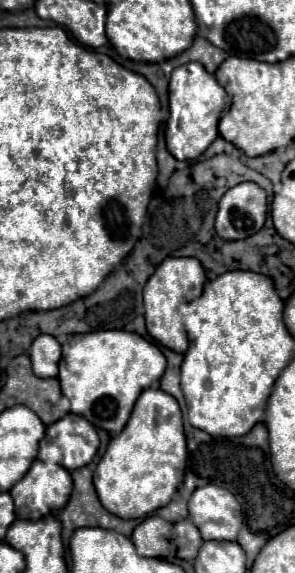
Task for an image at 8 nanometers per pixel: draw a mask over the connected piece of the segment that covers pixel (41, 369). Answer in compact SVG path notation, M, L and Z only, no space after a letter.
M38 335L30 347L30 361L38 377L56 377L60 363L60 343L52 335Z

